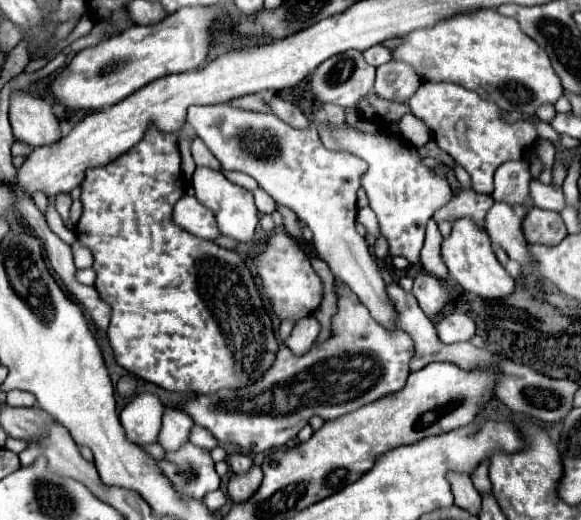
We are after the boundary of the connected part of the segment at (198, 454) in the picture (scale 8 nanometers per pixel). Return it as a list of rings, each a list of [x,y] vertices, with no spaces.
[[[185,445],[177,453],[167,453],[165,461],[159,461],[163,473],[171,479],[173,487],[193,499],[203,499],[207,493],[219,489],[219,475],[209,451]]]

